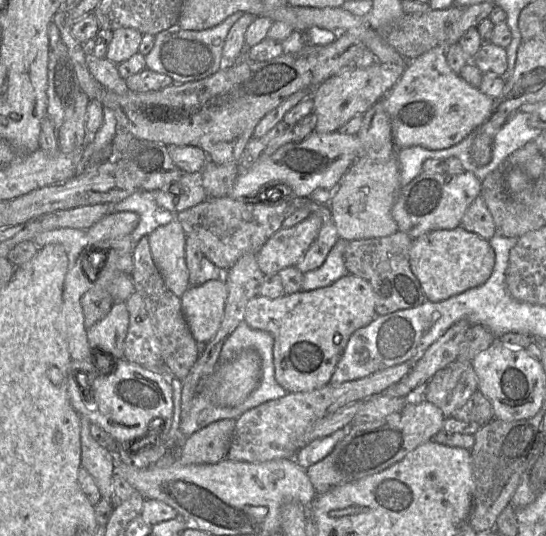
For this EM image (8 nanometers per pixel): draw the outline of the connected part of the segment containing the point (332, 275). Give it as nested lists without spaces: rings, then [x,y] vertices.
[[[340,238],[319,268],[304,273],[302,291],[328,286],[349,274],[344,261],[347,242]]]

